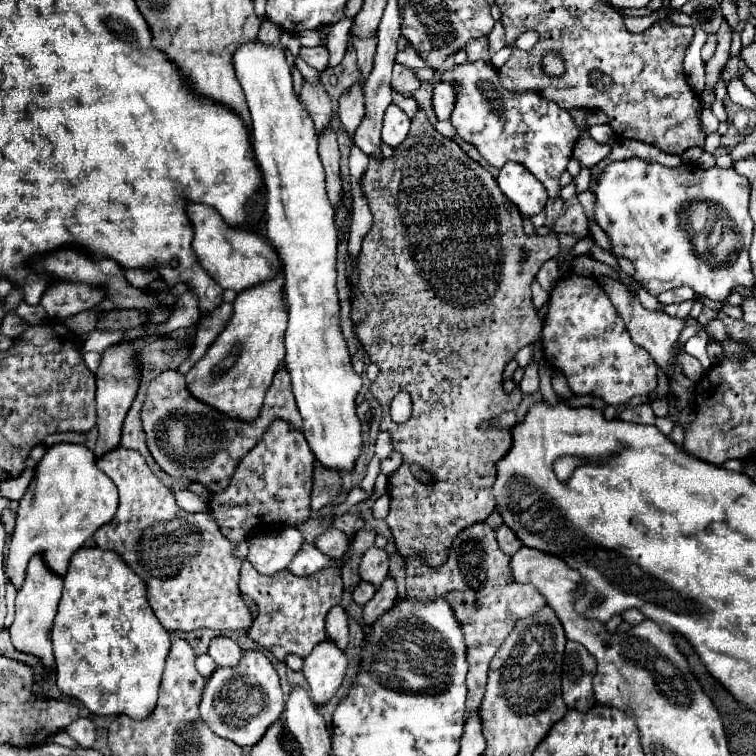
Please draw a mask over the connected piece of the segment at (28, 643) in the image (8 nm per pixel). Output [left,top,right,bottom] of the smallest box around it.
[9,558,63,674]

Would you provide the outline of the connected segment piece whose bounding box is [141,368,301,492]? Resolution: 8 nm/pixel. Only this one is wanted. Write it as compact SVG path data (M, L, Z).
M285 368L275 374L273 384L265 396L263 410L255 422L235 422L223 418L223 414L195 400L185 388L185 376L177 370L165 370L155 380L151 380L141 410L147 446L151 454L155 454L157 464L171 476L203 484L209 492L219 492L229 486L233 470L241 458L255 446L255 442L259 442L263 430L267 430L269 422L275 418L283 418L291 422L291 426L301 428L299 410L295 410L295 398L291 394L291 380L287 378Z

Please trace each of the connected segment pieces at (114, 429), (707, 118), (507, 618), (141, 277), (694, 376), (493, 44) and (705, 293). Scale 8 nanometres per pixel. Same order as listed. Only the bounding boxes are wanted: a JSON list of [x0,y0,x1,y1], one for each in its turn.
[[93,344,139,456],[701,108,719,134],[407,524,545,716],[125,270,157,290],[679,352,705,382],[487,22,505,56],[593,158,755,302]]

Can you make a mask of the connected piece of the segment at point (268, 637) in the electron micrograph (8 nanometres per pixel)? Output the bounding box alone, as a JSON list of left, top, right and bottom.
[239,517,364,662]

